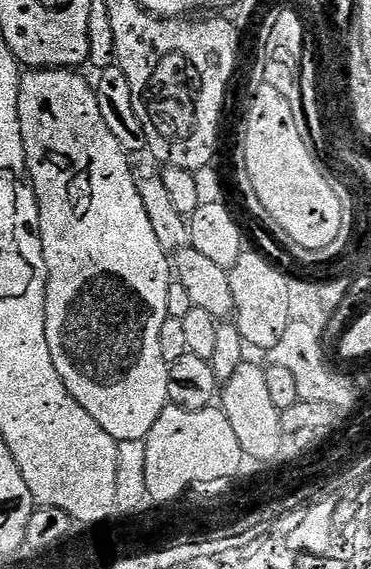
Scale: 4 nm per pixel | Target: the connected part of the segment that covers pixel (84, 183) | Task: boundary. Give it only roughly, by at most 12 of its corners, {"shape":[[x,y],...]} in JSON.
{"shape":[[19,80],[45,337],[116,443],[169,406],[173,282],[95,88]]}

